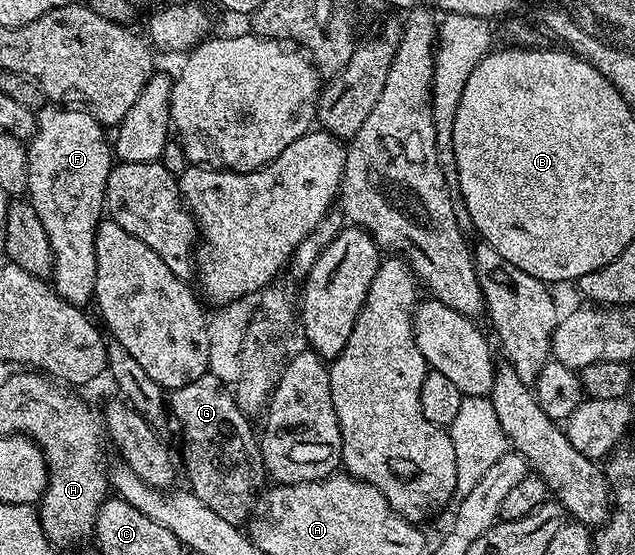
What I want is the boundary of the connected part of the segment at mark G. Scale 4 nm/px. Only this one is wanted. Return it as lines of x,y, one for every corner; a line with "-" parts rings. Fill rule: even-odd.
206,372
185,386
172,388
167,407
170,416
173,415
184,430
181,467
187,475
188,488
223,521
248,524
266,486
267,472
255,427
253,431
250,416
239,409
230,384

